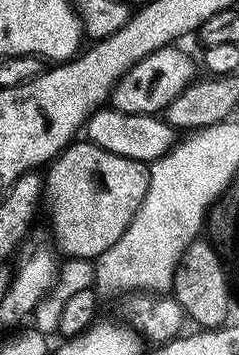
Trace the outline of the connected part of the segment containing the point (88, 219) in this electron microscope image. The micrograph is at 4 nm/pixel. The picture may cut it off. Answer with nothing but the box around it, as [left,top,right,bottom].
[43,141,149,261]

